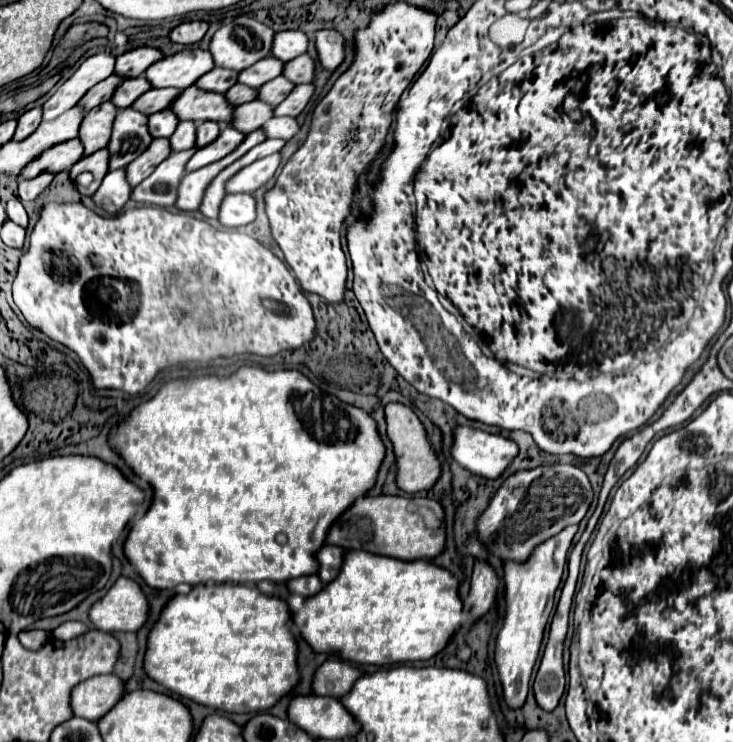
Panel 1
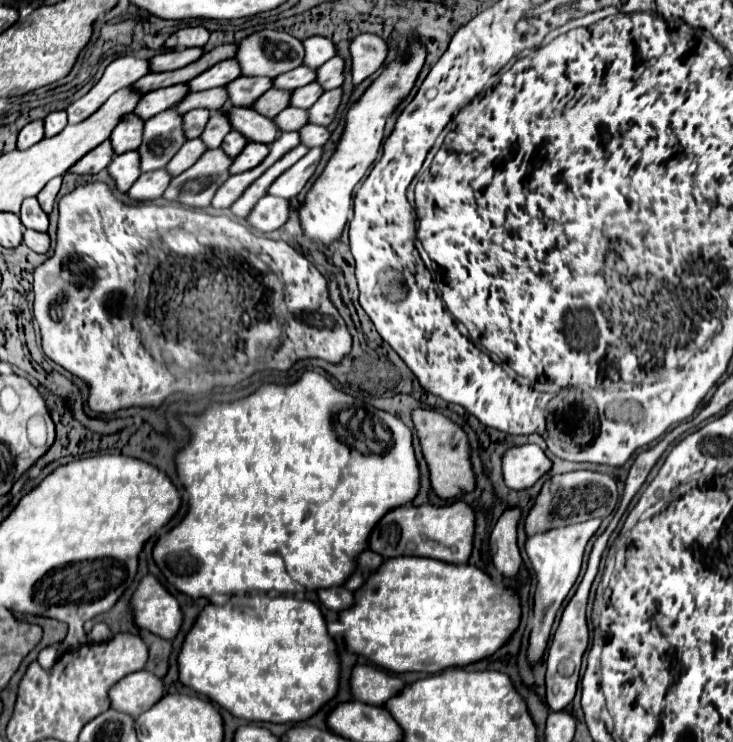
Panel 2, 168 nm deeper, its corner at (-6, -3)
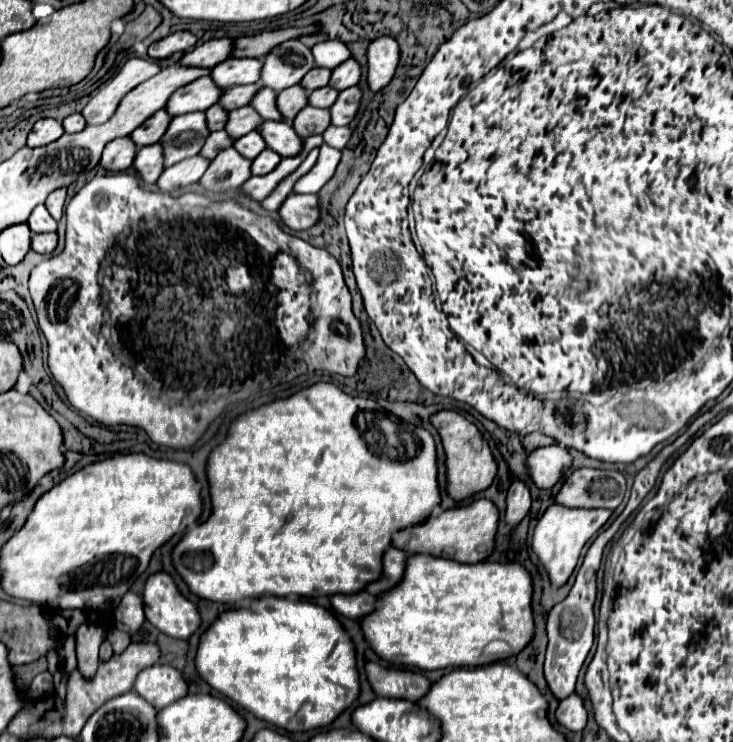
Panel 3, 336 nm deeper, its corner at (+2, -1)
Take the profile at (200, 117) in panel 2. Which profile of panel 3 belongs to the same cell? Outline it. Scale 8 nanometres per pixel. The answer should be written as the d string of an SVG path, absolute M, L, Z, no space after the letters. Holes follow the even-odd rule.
M210 106L208 110L204 110L204 114L206 114L206 126L208 126L208 130L222 130L224 128L226 110L222 106Z

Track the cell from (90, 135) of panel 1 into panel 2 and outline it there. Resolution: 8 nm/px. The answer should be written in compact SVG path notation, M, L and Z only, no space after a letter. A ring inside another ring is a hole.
M128 114L128 118L120 126L116 126L116 132L110 136L114 150L124 154L128 150L140 148L142 132L144 132L144 120L136 114Z

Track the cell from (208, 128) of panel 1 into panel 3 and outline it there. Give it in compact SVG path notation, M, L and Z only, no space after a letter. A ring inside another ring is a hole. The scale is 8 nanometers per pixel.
M250 132L250 134L244 134L244 136L240 136L240 138L236 138L234 140L234 144L232 144L232 148L236 150L236 152L240 152L244 158L254 158L256 154L260 154L260 150L264 150L266 146L264 146L264 140L260 138L260 134L256 134L256 132Z

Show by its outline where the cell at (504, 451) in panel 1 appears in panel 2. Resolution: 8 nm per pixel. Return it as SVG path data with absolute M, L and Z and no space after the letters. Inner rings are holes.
M536 444L514 446L502 458L504 482L512 490L524 490L534 486L546 472L550 472L550 468L550 458Z

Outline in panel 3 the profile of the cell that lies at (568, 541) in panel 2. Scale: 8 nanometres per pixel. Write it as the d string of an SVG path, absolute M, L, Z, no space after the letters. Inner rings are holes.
M550 506L542 518L538 520L532 536L532 550L542 562L542 566L548 572L552 588L560 588L568 582L570 574L574 572L580 552L584 544L606 524L610 518L610 510L576 510L576 508L564 508L564 506Z

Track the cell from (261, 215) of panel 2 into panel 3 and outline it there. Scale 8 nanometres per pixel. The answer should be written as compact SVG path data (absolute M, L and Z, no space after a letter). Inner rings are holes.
M290 194L280 210L278 218L286 228L306 230L318 220L318 198L312 194Z

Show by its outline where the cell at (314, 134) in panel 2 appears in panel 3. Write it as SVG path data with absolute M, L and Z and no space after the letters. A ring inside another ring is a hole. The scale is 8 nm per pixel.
M328 126L324 132L322 132L322 138L324 138L324 144L332 146L332 148L344 148L348 138L350 138L350 128L344 126L344 128L338 128L338 126Z

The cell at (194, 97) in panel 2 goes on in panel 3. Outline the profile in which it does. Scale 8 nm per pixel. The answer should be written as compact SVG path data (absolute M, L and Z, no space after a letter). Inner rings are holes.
M256 82L256 84L248 84L248 86L232 86L232 88L226 88L226 90L222 90L222 94L218 98L218 106L222 106L224 110L240 108L240 106L244 106L244 104L250 102L250 98L256 94L256 90L260 86L262 84Z

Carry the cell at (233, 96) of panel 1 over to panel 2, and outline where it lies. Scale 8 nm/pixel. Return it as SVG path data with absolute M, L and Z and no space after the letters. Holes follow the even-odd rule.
M272 88L272 90L268 90L264 96L258 98L258 102L254 104L254 110L260 112L262 116L274 118L274 116L278 116L284 108L290 106L290 104L288 104L290 98L292 98L292 92Z

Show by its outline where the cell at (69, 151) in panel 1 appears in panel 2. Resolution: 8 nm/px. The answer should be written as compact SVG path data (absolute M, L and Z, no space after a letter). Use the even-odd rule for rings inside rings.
M106 140L98 148L88 152L80 162L76 162L76 166L70 168L70 172L74 172L74 174L98 174L98 172L108 168L108 164L114 156L116 156L116 152L112 148L112 142Z

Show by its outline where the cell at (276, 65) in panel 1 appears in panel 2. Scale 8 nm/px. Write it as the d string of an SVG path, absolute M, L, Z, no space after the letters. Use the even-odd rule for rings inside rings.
M302 66L302 68L296 68L292 72L286 72L282 76L278 76L278 80L274 78L274 86L276 88L282 88L282 90L296 90L304 84L310 84L316 80L316 70L308 68L308 66Z

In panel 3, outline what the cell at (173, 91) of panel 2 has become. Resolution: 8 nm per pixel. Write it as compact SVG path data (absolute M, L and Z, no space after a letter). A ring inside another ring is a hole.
M200 76L194 82L180 86L176 90L176 94L172 94L168 98L166 104L166 112L170 116L176 114L188 114L188 112L196 112L196 110L206 110L208 106L216 104L216 98L220 96L220 88L208 78L208 76Z

